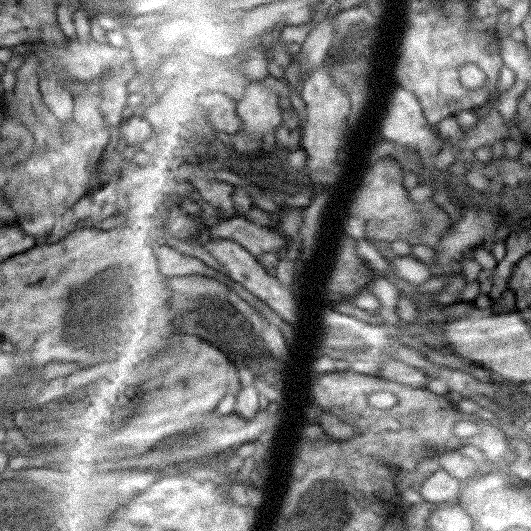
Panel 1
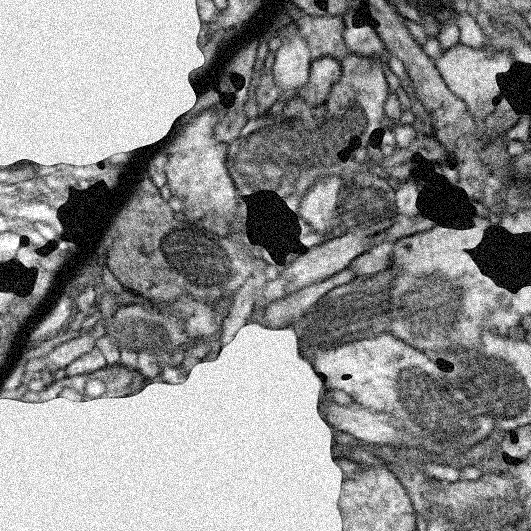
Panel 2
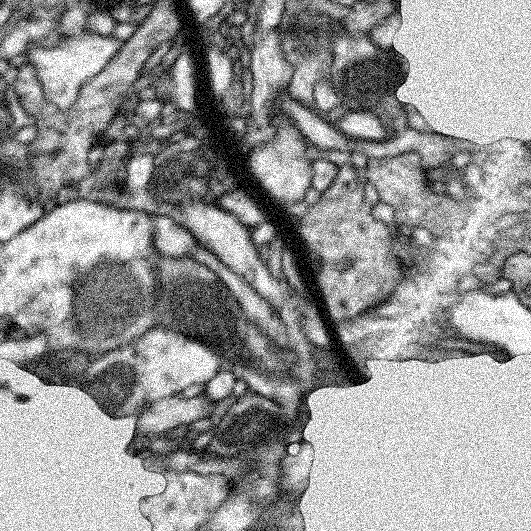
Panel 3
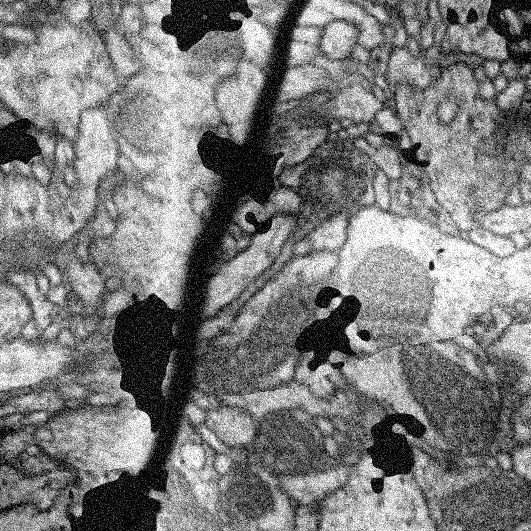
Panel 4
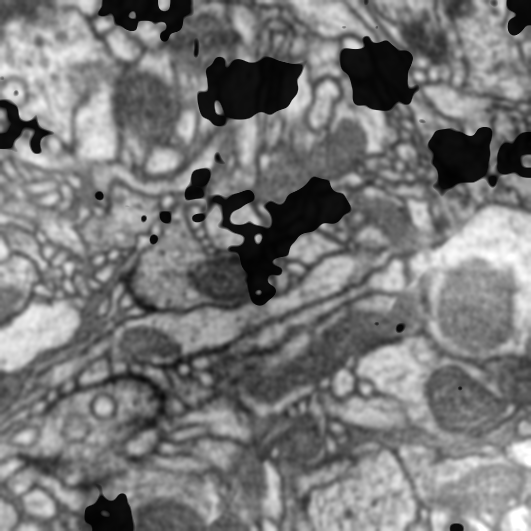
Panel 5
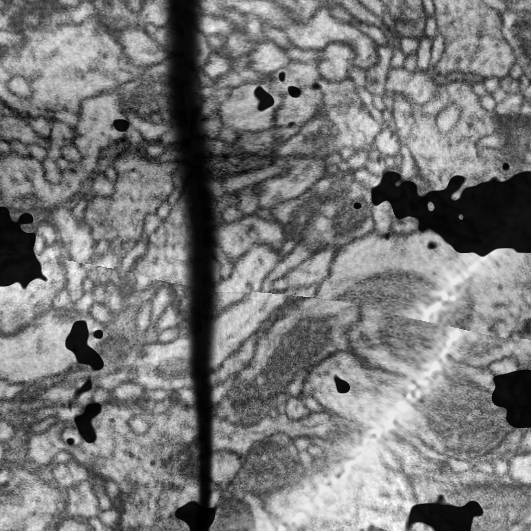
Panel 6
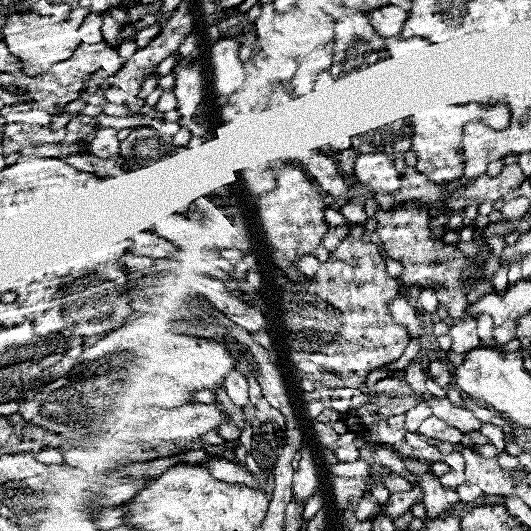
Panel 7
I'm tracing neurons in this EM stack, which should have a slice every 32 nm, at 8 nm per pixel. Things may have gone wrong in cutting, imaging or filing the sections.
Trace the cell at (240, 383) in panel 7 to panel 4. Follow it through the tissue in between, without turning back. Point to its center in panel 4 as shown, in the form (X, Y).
(321, 386)

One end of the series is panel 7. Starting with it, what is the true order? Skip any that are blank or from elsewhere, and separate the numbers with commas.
7, 2, 3, 5, 1, 6, 4

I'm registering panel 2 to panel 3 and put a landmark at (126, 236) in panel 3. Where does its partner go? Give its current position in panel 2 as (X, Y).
(415, 255)

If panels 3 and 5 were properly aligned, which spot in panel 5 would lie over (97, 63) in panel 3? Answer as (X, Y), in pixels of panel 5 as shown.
(442, 106)

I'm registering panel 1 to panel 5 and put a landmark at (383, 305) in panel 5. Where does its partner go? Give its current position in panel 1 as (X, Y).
(192, 285)

